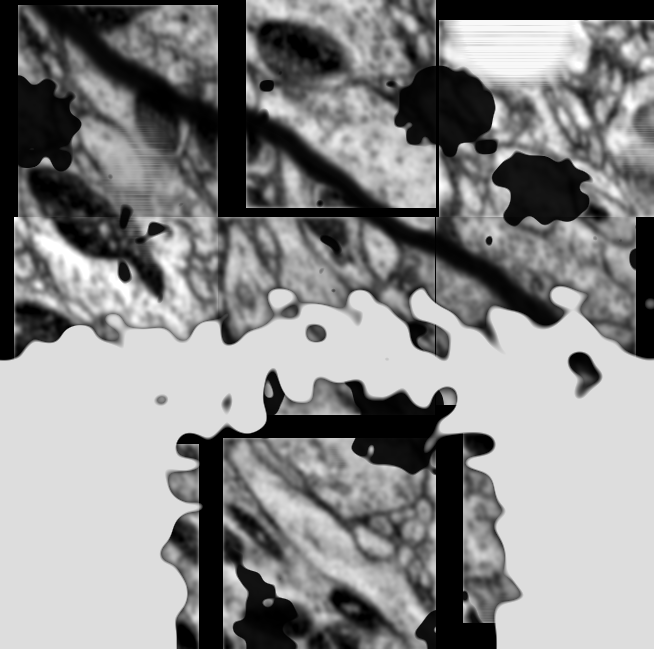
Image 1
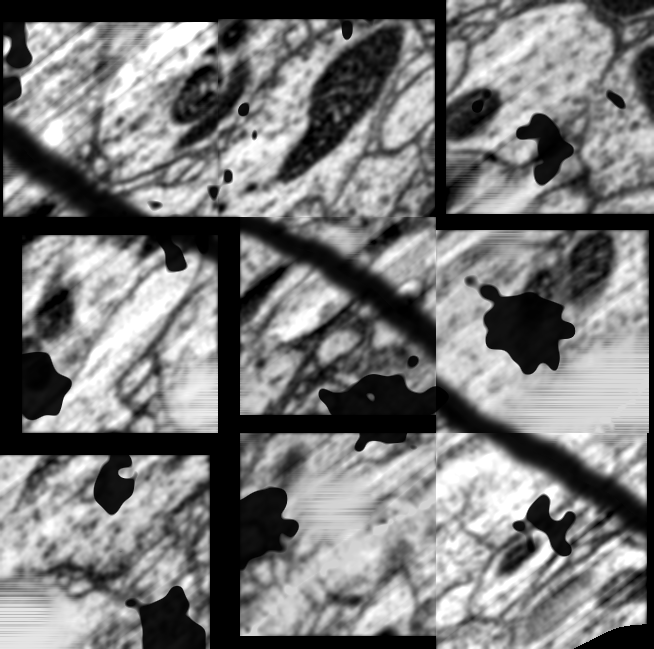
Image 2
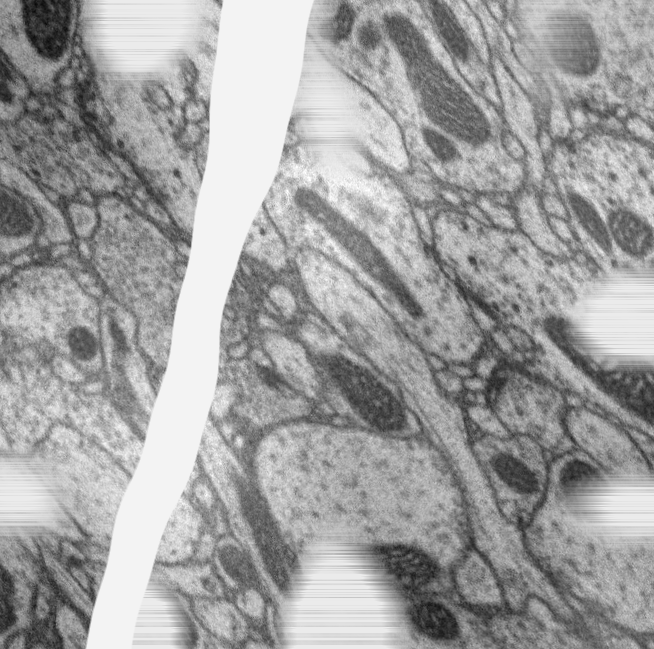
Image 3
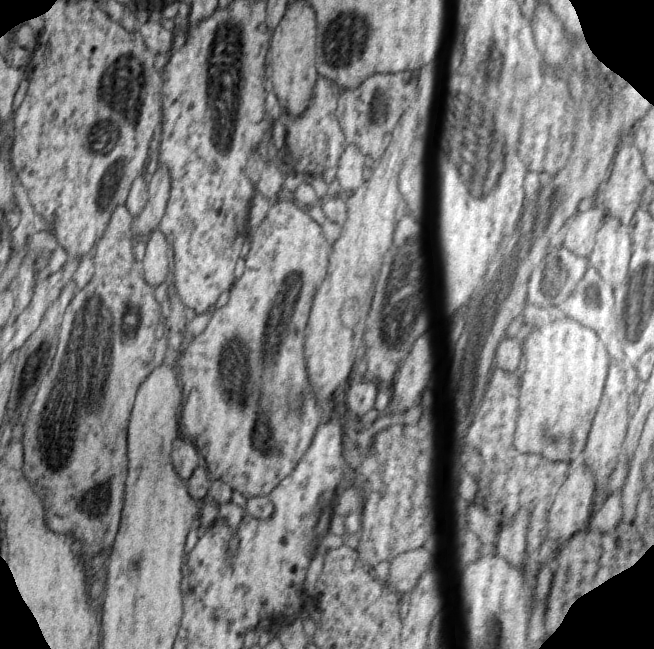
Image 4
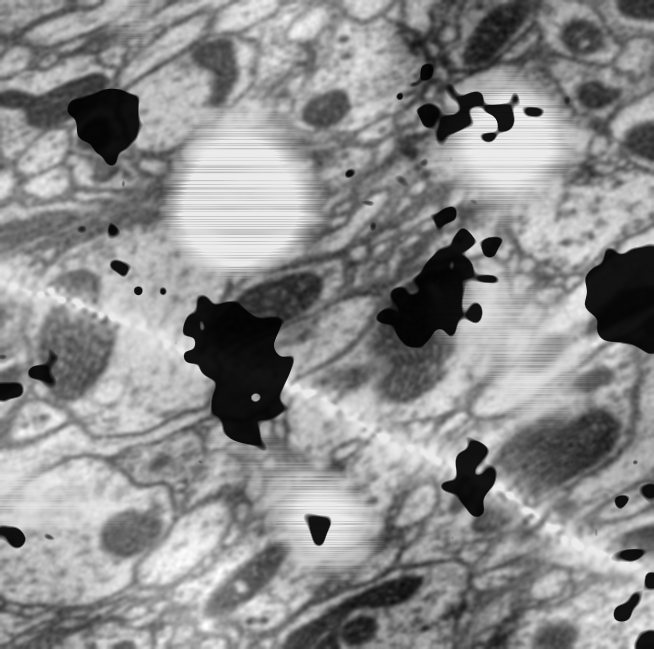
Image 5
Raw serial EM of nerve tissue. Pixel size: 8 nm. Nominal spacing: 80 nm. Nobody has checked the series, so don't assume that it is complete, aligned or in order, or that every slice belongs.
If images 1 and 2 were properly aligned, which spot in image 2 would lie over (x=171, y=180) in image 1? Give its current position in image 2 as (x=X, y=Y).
(x=402, y=169)

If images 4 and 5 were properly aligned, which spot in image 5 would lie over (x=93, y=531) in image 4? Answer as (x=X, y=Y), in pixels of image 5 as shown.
(x=635, y=354)

